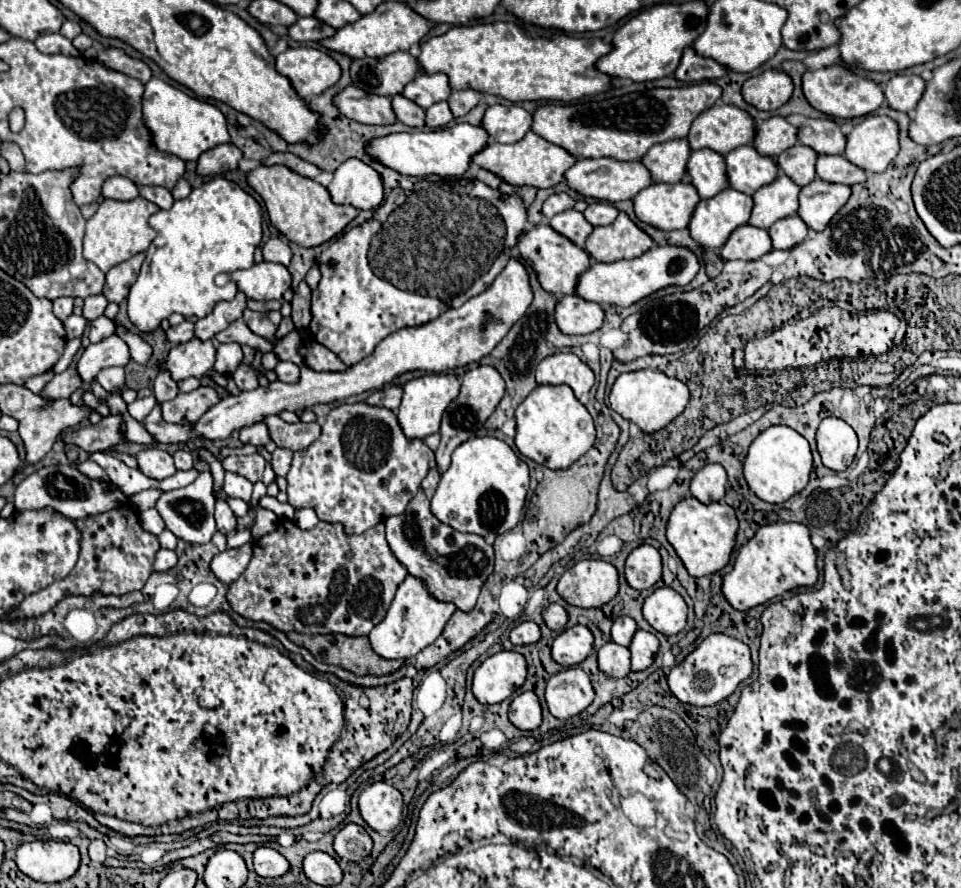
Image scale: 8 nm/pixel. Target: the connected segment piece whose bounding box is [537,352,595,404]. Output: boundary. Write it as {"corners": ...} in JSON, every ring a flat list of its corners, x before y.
{"corners":[[571,352,547,356,537,366,537,384,567,384,585,404,595,382,593,370]]}

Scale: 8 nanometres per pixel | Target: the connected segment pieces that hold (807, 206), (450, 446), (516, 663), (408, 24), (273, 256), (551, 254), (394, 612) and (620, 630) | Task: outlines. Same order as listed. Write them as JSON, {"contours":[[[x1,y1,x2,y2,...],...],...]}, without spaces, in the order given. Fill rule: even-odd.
{"contours":[[[815,178,799,192,797,216,801,216,807,228,821,232,829,224,829,220,839,212,839,208,849,200,849,196,849,186,829,184]],[[477,366,477,368,471,368,463,374,461,392,459,392,457,400,445,410,443,422,441,422,441,444,435,452,439,472,445,472,449,468,451,454,459,444,463,444,465,440,475,438,483,432,483,426,485,426,487,418,493,414,493,410,501,402,503,394,505,394,505,382,493,366]],[[501,650,489,656,473,676,473,694,481,704,507,700,527,678,527,660,519,652]],[[383,2,379,4,371,14,361,16,361,20,355,20,353,24,345,24,335,30,331,38,319,40,319,44,327,50,341,52,349,58,381,58,399,50,409,50,413,44,419,44,421,38,429,32,429,24,423,16,411,10,405,2]],[[269,238,263,244,263,258,267,262,279,262,283,266,289,266,291,262,291,248,285,238]],[[535,224,531,230,521,234,517,242,517,250,519,250,519,256,525,262,529,262,531,268,537,272,537,280,543,286,543,290,555,294,557,298,565,294,573,294,577,276,583,274,591,266,589,254,583,248,575,246,565,236,557,234,549,224]],[[409,574,405,578,405,582,397,588,397,594,395,594,383,622,377,624,373,628,373,632,369,632,369,636,367,636,369,644,371,644,373,652,377,652,377,656,381,656,385,660,393,660,393,658,407,660,407,658,415,656,417,652,421,652,425,646,433,644,441,636,447,620,453,616,455,610,457,608,451,602,439,602,439,600,431,598,425,584,419,578]],[[621,616,615,620,613,628,611,628,611,640,621,644,621,646,629,646,633,640,633,634,637,630,637,624,633,618,629,616]]]}

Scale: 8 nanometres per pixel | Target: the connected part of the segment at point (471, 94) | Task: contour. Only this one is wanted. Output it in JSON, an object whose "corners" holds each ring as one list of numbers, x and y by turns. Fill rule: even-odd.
{"corners":[[455,90,447,98,447,104,455,118,465,116,473,106,477,106,477,102,479,102,479,92,475,90]]}

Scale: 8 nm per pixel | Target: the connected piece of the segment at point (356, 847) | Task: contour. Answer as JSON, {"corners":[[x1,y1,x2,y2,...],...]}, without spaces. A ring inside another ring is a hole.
{"corners":[[347,824,345,828,341,828,335,836,333,842,335,852,343,858,343,860,351,860,351,862,361,862,363,858,367,858,371,854,373,848,373,840,371,836,365,832,365,828,357,826,357,824]]}

